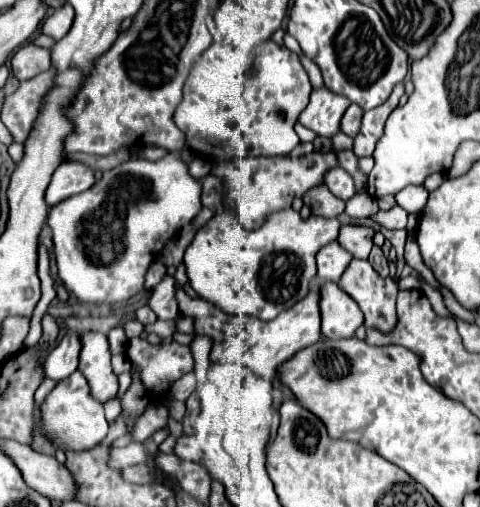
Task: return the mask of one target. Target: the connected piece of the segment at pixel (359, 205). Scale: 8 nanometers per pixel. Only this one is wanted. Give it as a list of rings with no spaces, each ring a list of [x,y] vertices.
[[[366,192],[356,194],[354,198],[350,198],[346,202],[346,210],[344,210],[350,218],[368,218],[372,214],[378,212],[378,204],[372,196],[368,196]]]

